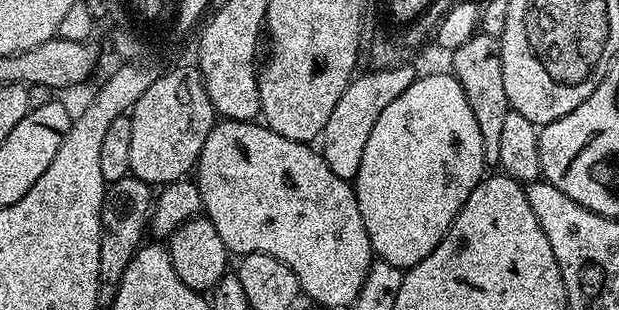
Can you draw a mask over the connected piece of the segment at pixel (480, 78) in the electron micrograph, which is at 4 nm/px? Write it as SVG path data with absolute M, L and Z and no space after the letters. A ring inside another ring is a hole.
M477 32L476 36L470 38L466 43L462 43L462 47L451 50L450 57L452 57L450 72L452 76L458 79L462 91L466 91L470 111L474 111L474 119L478 119L478 131L482 131L485 166L499 166L501 130L510 110L506 99L506 86L502 84L499 40L488 37L482 32Z

